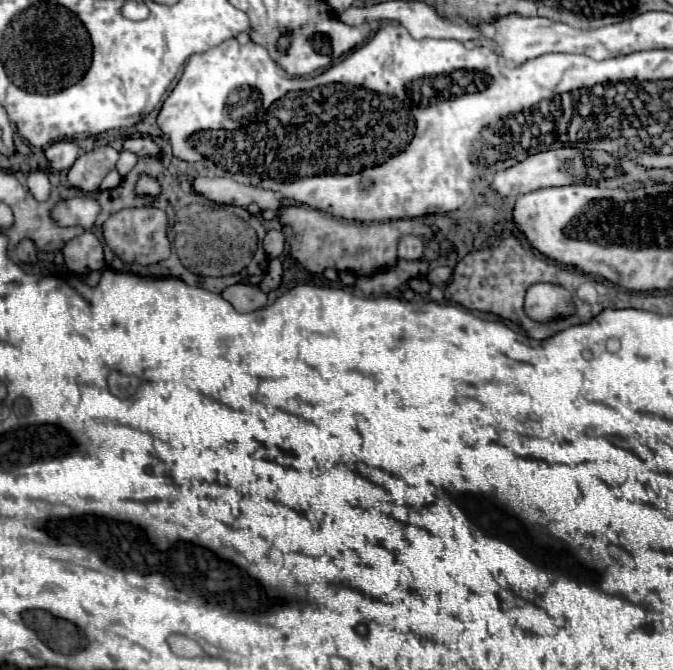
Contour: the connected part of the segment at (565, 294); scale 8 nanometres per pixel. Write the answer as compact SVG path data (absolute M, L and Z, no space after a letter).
M553 283L531 285L525 295L525 313L535 321L549 321L559 313L573 313L573 299L569 291Z

